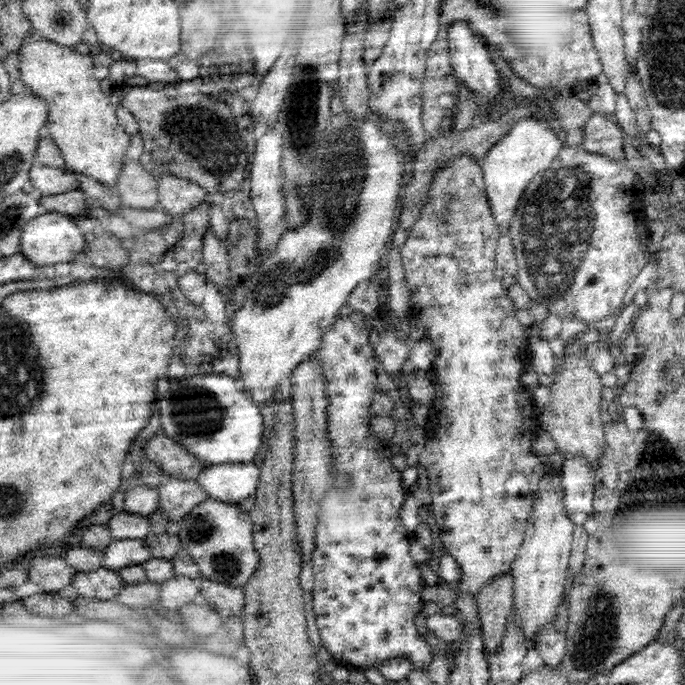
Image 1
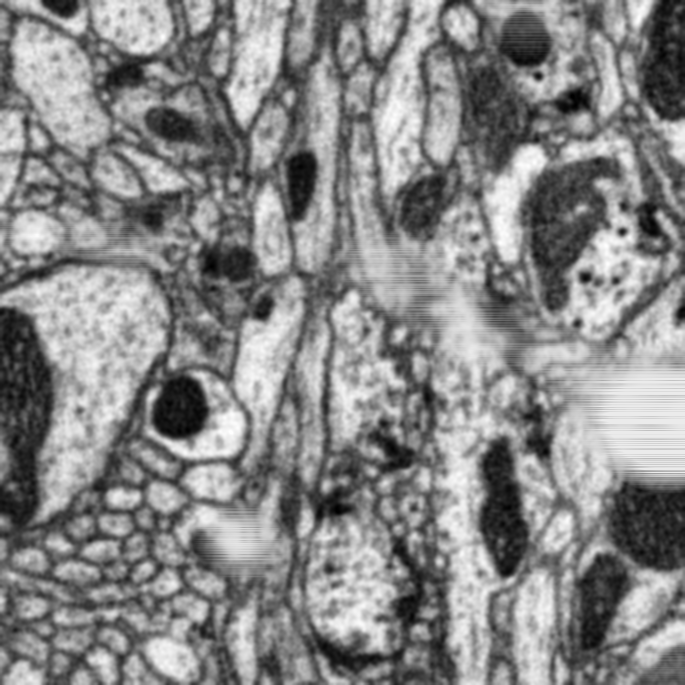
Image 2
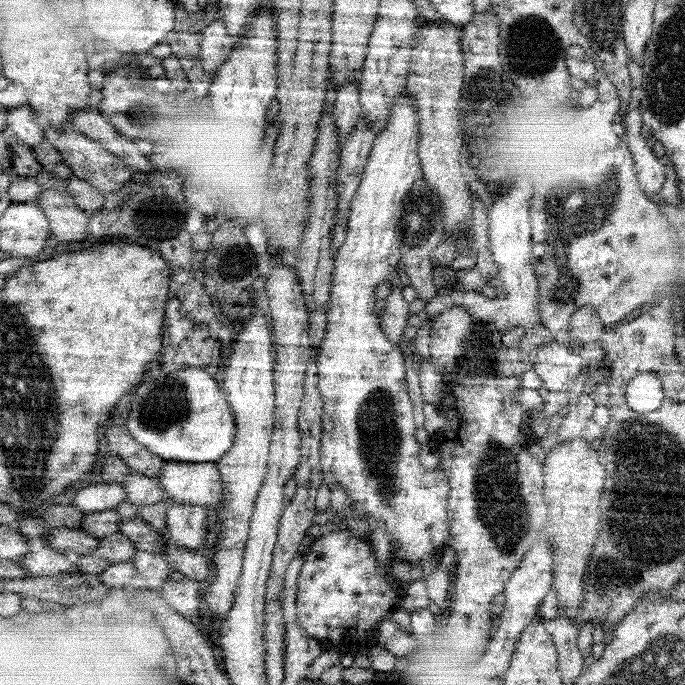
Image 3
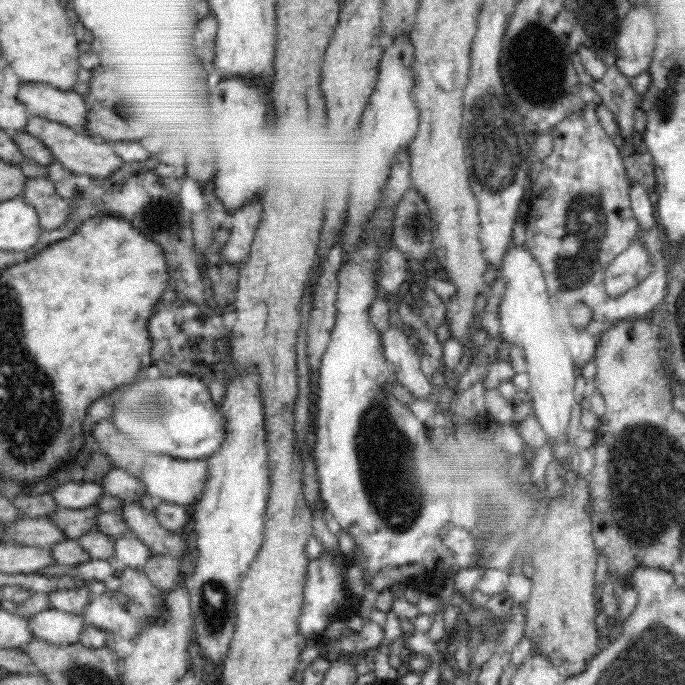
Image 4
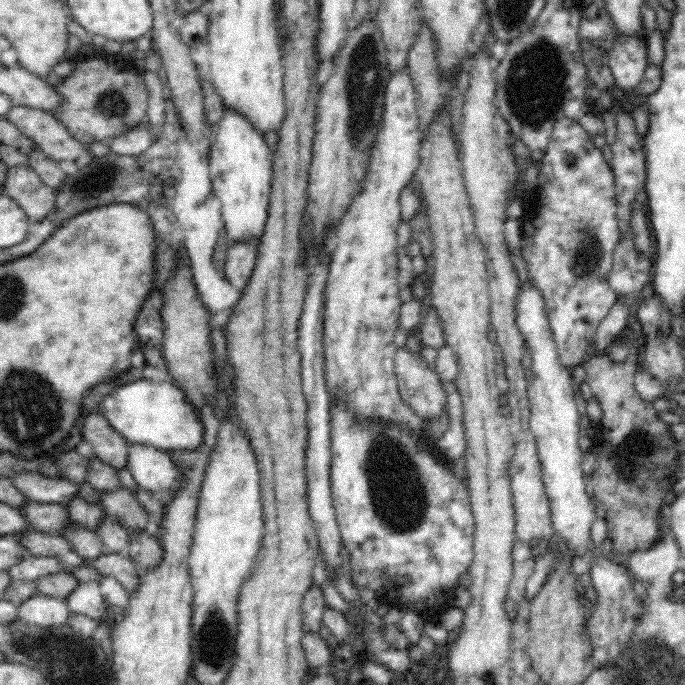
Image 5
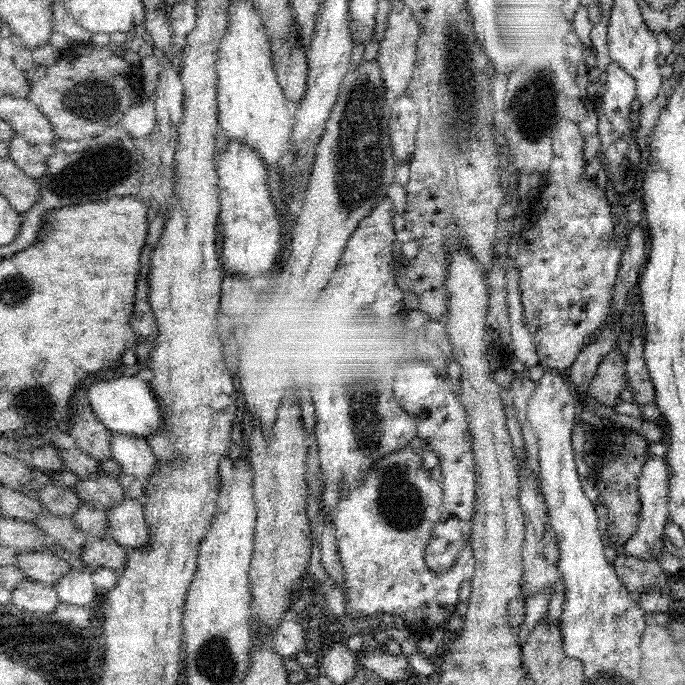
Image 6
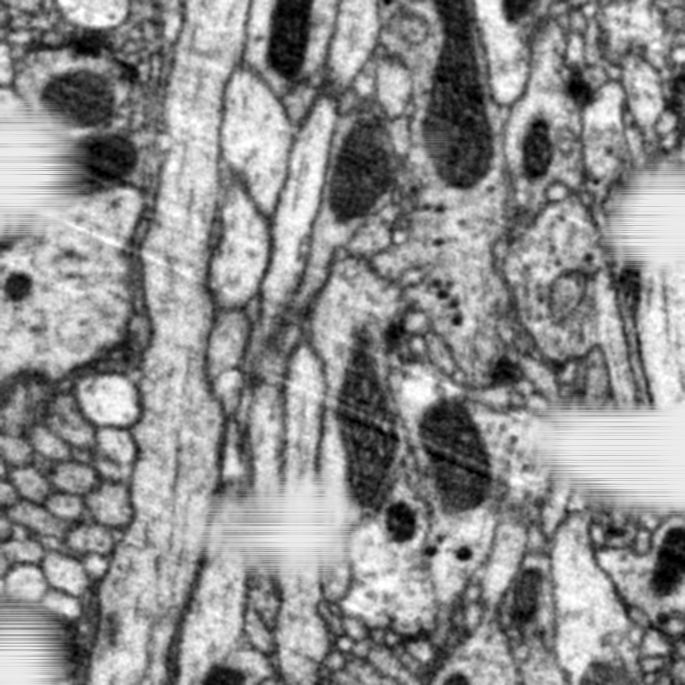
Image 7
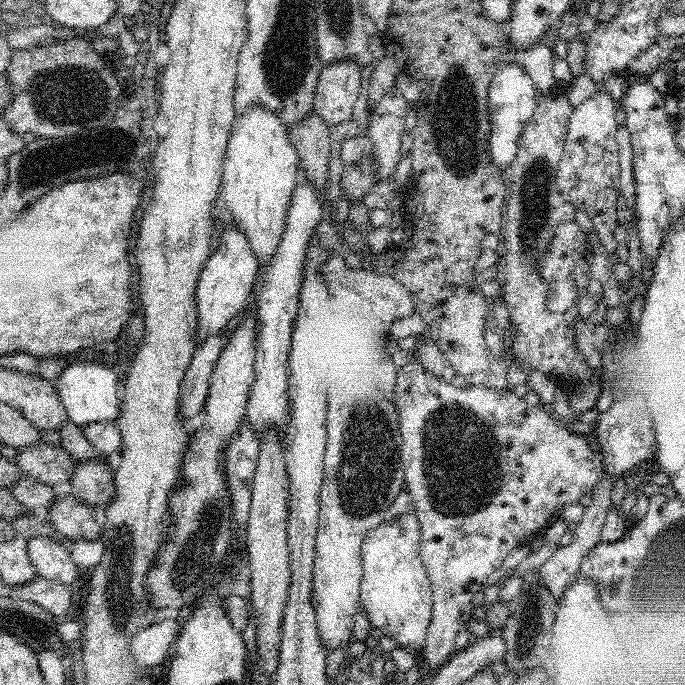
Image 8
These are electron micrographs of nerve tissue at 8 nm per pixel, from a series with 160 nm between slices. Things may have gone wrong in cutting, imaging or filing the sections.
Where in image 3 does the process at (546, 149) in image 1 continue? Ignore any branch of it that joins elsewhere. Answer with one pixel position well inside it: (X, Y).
(509, 224)

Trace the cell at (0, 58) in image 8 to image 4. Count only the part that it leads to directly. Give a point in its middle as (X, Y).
(69, 109)

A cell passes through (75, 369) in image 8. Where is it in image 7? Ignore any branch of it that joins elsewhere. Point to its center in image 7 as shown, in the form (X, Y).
(109, 400)

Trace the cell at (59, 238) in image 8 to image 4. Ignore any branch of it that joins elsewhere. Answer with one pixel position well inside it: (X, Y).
(34, 350)

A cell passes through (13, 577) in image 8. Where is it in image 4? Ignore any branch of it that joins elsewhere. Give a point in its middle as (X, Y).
(60, 628)

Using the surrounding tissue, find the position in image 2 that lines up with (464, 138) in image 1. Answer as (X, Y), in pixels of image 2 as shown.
(464, 138)

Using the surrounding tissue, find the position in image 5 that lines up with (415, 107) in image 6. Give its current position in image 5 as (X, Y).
(415, 107)

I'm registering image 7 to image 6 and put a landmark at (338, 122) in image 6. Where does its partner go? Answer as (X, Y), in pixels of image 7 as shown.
(338, 122)

